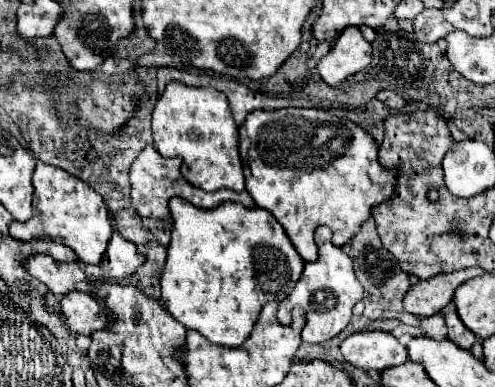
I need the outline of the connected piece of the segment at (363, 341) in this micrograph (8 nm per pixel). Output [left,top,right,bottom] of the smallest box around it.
[343,332,407,370]

